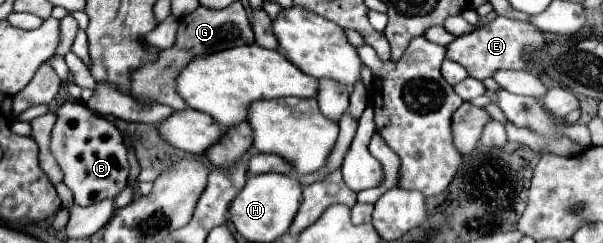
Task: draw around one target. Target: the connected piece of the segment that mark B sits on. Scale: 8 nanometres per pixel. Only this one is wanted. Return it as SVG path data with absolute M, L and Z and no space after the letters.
M67 99L61 103L49 147L65 173L65 185L75 195L75 205L87 207L95 199L115 199L115 195L125 189L129 163L121 133L111 121L91 111L83 101Z

